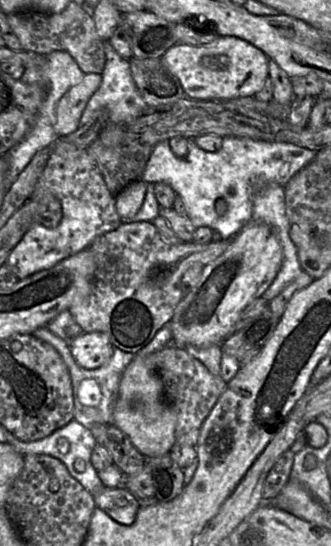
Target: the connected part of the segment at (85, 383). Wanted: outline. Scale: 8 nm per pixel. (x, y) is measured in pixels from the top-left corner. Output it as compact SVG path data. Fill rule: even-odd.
M47 326L36 329L32 335L52 345L68 368L73 387L74 420L89 430L97 423L113 423L113 407L118 396L120 380L125 368L134 359L135 354L115 347L113 355L105 365L97 369L85 369L77 364L66 342L53 334Z

